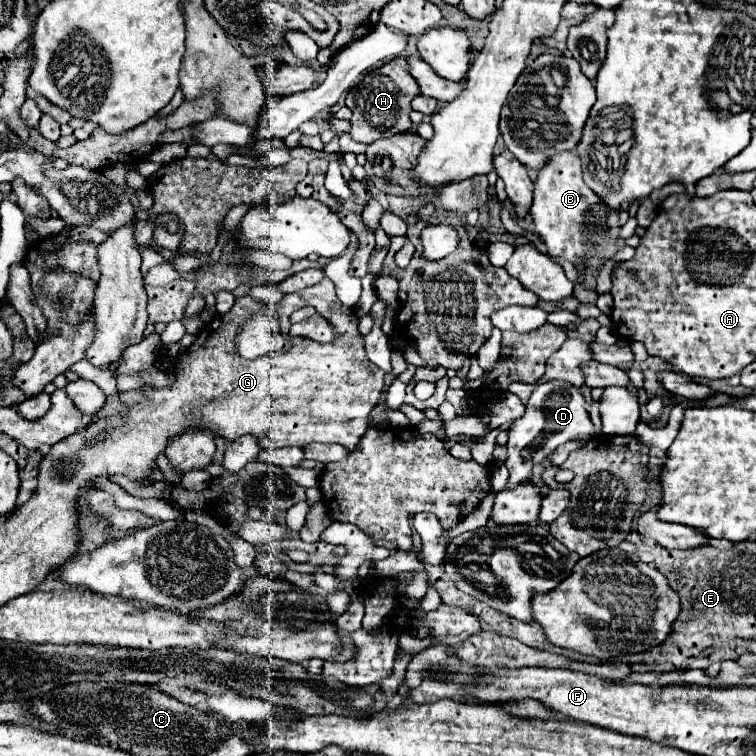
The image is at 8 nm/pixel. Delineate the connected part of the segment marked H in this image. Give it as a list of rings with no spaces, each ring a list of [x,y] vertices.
[[[399,56],[377,70],[367,72],[361,82],[347,92],[345,104],[353,110],[351,136],[357,142],[373,142],[411,128],[411,100],[419,94],[419,84],[411,78],[407,58]]]

